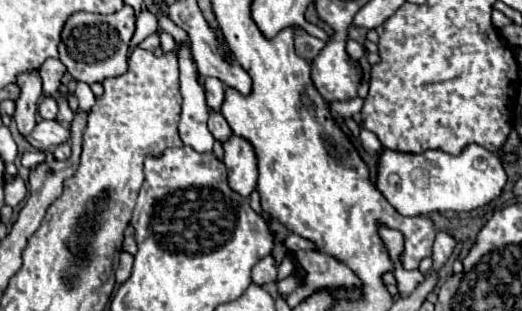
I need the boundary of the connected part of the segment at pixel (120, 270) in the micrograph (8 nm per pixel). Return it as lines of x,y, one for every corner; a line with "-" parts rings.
121,252
121,258
119,258
119,266
115,270
115,276
117,276
117,284
123,284
129,274
131,274
131,268
133,268
133,256
127,254
127,252

